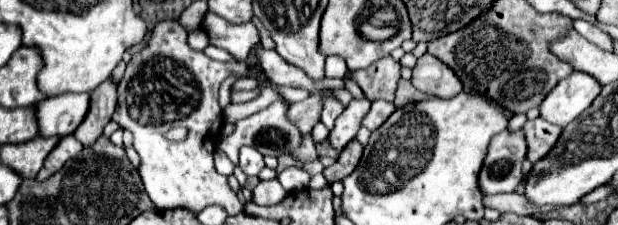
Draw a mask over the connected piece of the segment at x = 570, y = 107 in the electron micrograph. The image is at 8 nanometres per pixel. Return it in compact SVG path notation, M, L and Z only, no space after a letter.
M572 72L544 98L540 104L540 116L550 124L566 128L594 102L594 98L600 94L600 88L602 86L592 76L584 72Z

